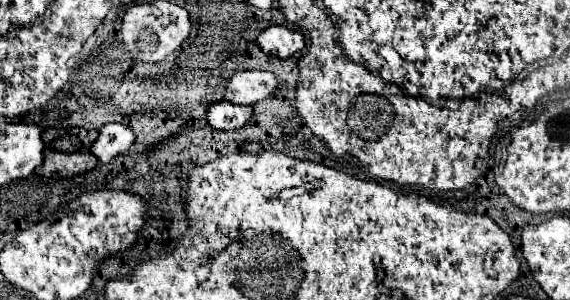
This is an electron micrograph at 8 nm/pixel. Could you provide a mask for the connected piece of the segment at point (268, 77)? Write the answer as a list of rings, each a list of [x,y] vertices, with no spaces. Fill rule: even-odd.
[[[239,71],[227,85],[225,99],[239,105],[253,105],[267,99],[267,93],[279,87],[279,79],[271,71]]]

